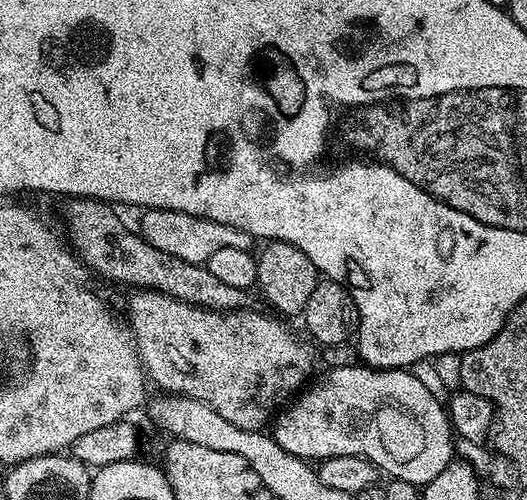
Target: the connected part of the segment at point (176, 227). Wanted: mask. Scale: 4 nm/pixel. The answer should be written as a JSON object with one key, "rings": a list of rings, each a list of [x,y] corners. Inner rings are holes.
{"rings":[[[149,208],[141,211],[138,231],[150,246],[162,250],[166,254],[174,254],[174,258],[182,258],[182,262],[207,265],[210,254],[231,246],[234,250],[249,250],[253,247],[254,237],[246,230],[238,230],[234,226],[226,226],[222,222],[214,222],[205,216],[186,214],[178,210],[162,210]]]}

